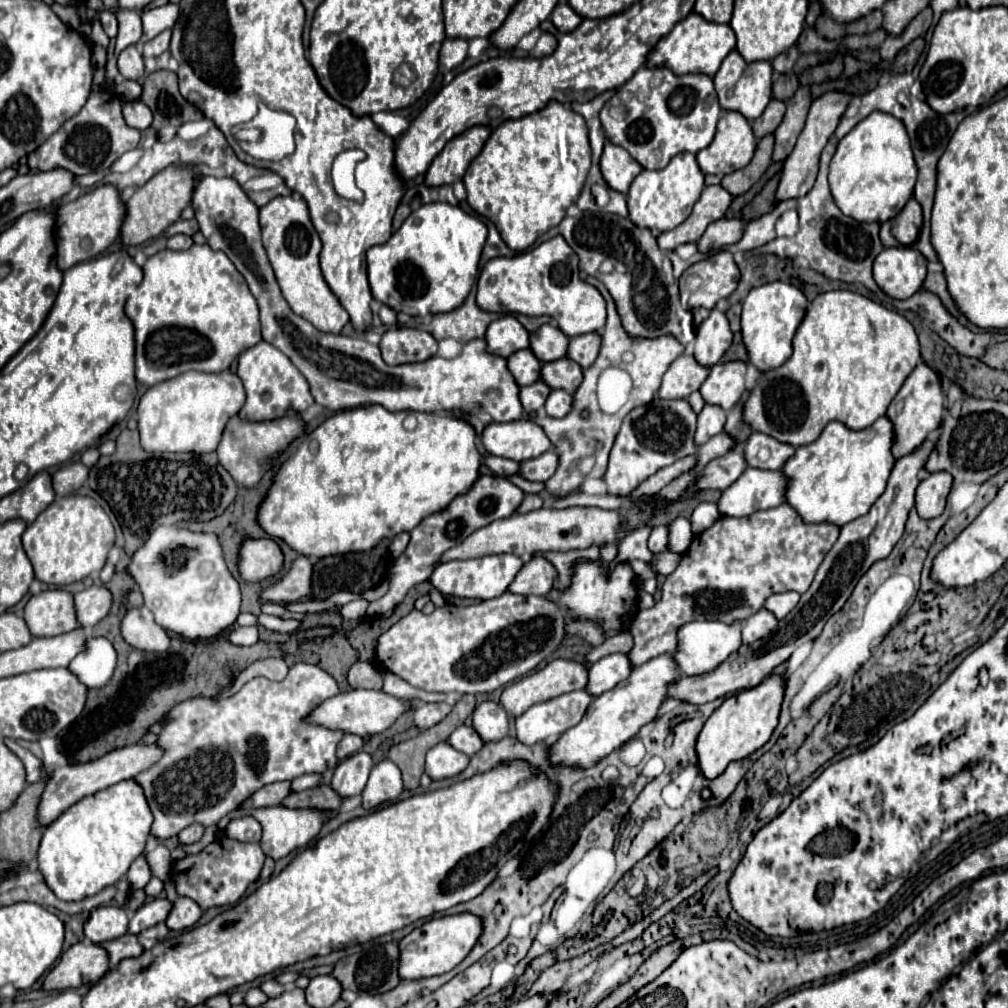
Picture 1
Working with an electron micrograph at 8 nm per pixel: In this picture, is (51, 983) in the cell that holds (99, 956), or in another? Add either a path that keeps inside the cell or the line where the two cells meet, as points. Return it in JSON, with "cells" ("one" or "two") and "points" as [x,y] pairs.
{"cells":"one","points":[[74,962]]}

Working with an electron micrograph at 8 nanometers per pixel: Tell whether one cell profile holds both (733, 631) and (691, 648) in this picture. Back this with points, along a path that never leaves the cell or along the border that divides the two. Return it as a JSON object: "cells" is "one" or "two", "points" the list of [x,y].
{"cells":"one","points":[[714,640]]}

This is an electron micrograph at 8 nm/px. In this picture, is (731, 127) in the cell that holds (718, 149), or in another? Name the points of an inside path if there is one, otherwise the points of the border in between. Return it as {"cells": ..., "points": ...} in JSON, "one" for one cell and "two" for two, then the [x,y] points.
{"cells":"one","points":[[725,139]]}

